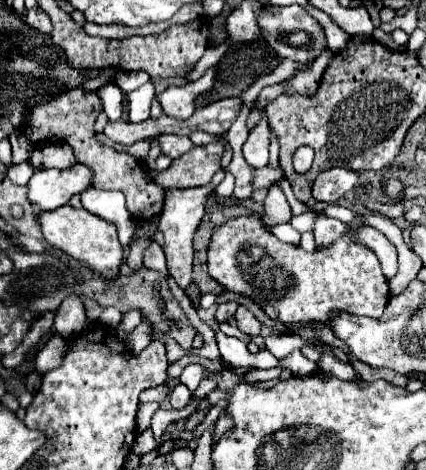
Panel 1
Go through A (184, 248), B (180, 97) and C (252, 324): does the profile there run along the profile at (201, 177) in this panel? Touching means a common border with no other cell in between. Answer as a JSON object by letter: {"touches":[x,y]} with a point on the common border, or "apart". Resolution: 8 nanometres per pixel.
{"A":{"touches":[194,186]},"B":"apart","C":"apart"}

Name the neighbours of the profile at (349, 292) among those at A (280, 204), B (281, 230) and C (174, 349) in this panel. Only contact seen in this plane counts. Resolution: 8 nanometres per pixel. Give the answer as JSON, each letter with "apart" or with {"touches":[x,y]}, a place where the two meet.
{"A":{"touches":[264,222]},"B":{"touches":[279,239]},"C":"apart"}

